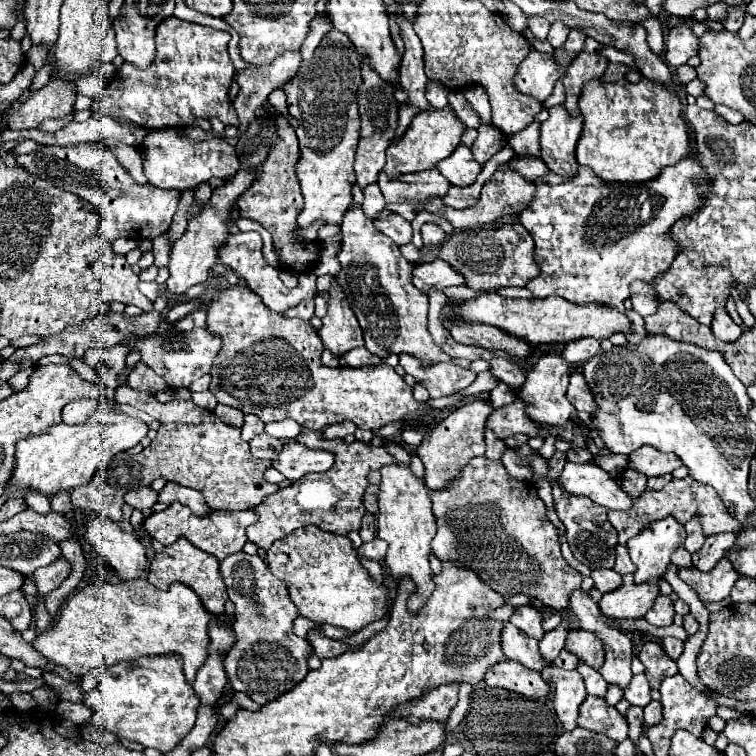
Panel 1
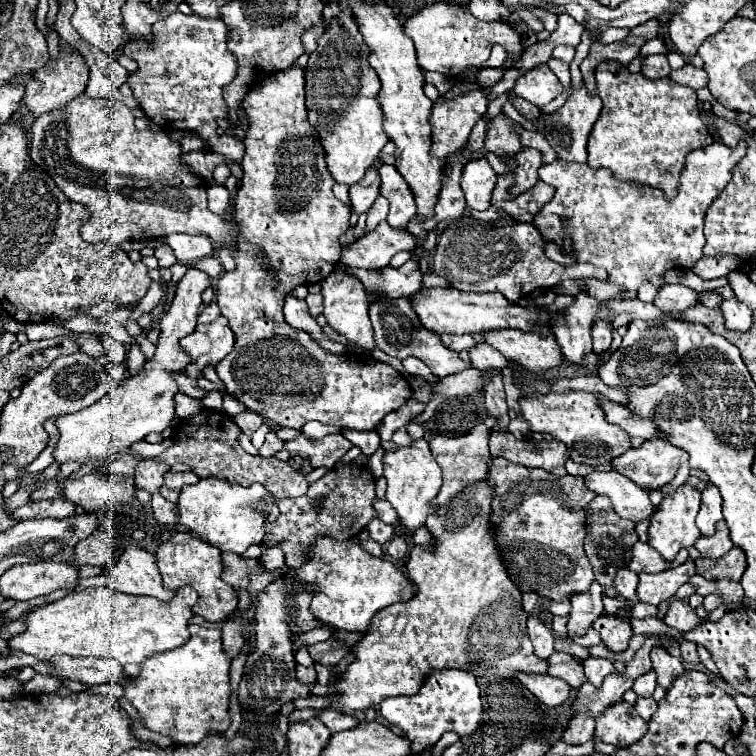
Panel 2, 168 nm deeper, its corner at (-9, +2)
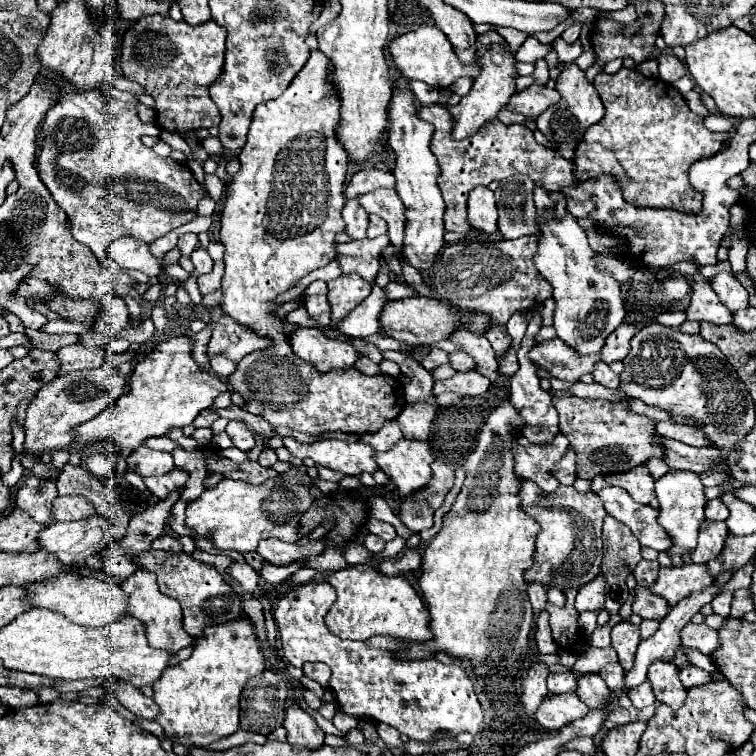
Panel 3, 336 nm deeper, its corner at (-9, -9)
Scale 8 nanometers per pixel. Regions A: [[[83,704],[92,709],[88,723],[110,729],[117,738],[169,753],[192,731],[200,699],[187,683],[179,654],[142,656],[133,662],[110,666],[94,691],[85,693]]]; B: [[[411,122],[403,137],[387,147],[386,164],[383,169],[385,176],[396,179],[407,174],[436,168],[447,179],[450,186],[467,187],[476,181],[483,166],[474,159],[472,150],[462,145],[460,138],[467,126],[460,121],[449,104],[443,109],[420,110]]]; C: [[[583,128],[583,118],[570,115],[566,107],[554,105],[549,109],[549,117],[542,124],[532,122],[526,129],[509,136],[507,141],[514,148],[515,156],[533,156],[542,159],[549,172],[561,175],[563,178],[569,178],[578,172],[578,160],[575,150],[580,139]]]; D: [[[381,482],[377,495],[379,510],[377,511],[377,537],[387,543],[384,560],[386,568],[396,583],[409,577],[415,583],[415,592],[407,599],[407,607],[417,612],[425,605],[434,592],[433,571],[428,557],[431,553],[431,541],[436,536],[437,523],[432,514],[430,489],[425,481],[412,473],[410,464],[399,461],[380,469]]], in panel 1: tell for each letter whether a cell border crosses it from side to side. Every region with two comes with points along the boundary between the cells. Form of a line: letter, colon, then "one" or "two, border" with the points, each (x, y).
A: one
B: two, border (460, 142), (448, 156), (435, 167)
C: two, border (541, 124), (538, 136), (539, 158)
D: one

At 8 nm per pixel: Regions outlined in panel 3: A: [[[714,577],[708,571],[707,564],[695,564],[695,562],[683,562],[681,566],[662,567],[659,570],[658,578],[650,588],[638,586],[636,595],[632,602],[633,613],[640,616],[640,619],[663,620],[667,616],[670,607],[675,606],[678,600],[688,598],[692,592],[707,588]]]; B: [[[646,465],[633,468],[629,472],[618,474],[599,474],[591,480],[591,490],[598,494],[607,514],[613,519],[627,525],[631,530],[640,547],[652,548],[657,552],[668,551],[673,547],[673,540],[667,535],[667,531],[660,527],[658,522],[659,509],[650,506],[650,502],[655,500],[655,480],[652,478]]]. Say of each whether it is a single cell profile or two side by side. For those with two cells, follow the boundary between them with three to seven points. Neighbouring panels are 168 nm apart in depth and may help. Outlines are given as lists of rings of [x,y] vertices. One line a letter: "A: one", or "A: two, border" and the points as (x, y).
A: two, border (650, 588), (651, 591), (663, 598), (670, 606)
B: two, border (597, 493), (606, 486), (617, 486), (621, 487), (637, 502), (648, 504)

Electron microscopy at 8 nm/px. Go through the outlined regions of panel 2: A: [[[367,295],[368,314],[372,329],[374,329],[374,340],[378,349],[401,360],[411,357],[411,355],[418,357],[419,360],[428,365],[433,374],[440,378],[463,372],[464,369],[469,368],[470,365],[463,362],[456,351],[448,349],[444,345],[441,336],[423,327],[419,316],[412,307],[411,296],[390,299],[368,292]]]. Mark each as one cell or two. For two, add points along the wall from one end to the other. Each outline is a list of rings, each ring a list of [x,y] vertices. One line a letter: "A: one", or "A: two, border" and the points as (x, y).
A: one

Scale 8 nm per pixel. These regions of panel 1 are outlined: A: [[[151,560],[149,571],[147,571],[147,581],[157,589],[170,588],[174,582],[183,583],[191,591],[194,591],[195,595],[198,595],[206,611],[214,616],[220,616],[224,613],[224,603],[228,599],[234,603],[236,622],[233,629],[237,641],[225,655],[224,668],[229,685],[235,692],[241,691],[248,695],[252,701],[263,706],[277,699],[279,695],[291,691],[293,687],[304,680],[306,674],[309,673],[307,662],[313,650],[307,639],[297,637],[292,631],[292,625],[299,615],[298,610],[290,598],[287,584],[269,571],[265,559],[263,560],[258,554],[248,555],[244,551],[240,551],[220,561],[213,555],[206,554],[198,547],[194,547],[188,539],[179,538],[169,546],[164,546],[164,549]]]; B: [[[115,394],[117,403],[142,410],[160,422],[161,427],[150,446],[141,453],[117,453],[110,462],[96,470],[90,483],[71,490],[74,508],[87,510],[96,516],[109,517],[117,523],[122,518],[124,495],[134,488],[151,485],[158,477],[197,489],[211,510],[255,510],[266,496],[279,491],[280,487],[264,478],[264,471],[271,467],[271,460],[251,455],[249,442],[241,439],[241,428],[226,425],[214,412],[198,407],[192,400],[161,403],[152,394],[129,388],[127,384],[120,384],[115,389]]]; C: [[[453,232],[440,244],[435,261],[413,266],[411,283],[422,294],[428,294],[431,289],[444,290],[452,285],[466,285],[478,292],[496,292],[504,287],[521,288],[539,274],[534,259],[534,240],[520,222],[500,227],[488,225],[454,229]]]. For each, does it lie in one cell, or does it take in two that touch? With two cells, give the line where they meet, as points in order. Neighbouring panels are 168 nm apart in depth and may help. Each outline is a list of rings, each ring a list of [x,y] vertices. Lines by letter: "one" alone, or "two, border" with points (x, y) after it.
A: two, border (220, 561), (220, 575), (229, 598)
B: one
C: two, border (437, 258), (447, 262), (464, 279), (465, 284)

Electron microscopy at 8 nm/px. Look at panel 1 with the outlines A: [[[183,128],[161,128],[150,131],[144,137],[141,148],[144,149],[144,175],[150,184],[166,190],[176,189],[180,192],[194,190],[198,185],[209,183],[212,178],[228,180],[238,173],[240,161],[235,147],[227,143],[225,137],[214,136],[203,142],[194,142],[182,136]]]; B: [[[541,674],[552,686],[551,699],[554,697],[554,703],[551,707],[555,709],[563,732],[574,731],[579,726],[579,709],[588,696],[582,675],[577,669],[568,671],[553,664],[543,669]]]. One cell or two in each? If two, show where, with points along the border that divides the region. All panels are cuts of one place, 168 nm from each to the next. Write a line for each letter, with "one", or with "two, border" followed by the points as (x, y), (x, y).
A: one
B: one

